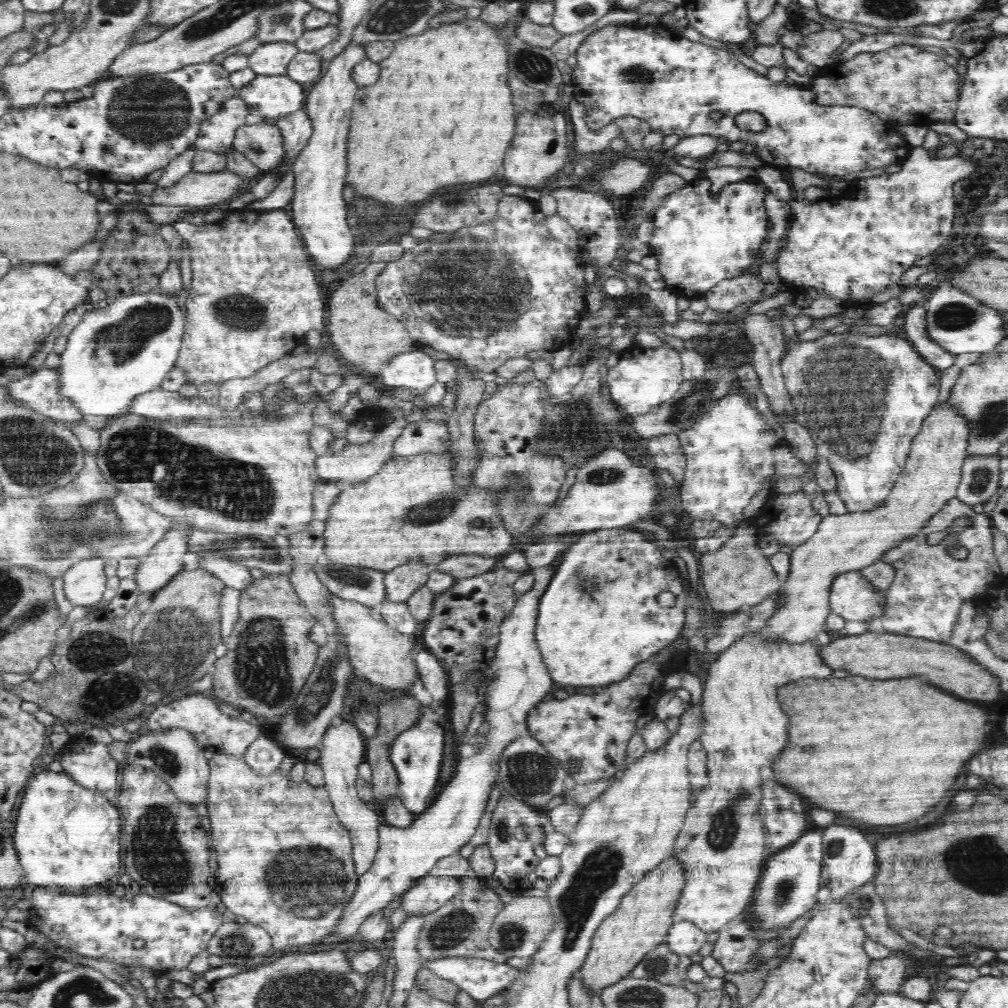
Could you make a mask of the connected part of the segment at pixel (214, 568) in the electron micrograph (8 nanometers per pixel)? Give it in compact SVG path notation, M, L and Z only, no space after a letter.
M208 553L198 558L198 566L220 579L226 587L243 591L252 581L249 568L238 561L226 559L220 553Z

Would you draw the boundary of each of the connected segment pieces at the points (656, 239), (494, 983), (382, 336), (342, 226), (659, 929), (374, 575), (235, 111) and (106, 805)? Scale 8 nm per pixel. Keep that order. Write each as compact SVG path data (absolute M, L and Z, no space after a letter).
M707 177L687 182L684 188L680 188L680 190L676 190L676 192L672 192L672 194L665 196L658 205L658 208L654 210L652 220L654 221L654 234L652 234L652 240L650 240L648 244L648 254L658 259L658 271L665 280L666 288L669 291L672 291L678 297L695 298L698 296L703 296L705 292L710 291L711 288L715 287L721 280L740 274L744 269L749 269L753 262L760 259L759 248L762 246L762 243L766 238L766 229L768 228L769 222L769 216L764 204L764 197L768 192L766 185L759 181L759 179L751 177L743 179L739 182L724 185L717 194L713 194L710 191L710 186L710 179Z
M450 957L424 959L422 964L434 974L458 985L477 1002L506 991L520 978L520 969L508 963L492 962L491 959Z
M386 262L370 263L360 274L352 276L342 282L335 292L326 296L326 326L330 335L332 350L338 350L349 364L361 366L365 375L378 375L380 370L394 357L406 352L414 351L418 346L409 337L409 333L396 316L390 314L380 306L374 280L386 268Z
M352 41L338 56L335 56L330 61L324 76L318 79L307 90L304 108L308 111L308 116L312 120L313 133L308 139L307 145L300 151L300 154L291 166L295 176L295 189L288 210L298 233L302 234L308 254L312 255L318 264L329 269L336 269L342 266L355 253L354 234L350 231L351 226L347 220L347 208L344 196L342 196L342 190L344 190L344 184L346 184L344 178L348 174L346 144L348 144L348 134L351 128L350 117L356 94L359 90L359 86L352 78L352 72L354 66L364 59L366 59L364 45Z
M671 855L644 876L644 880L622 896L616 912L604 919L593 934L591 950L579 968L580 981L596 993L616 984L650 952L667 942L668 930L674 923L672 914L680 900L682 888L687 884L687 873L682 861Z
M324 553L314 564L314 573L331 596L354 601L368 609L386 602L385 571L346 564L329 564Z
M238 94L225 100L220 110L209 116L200 129L200 134L194 142L196 150L212 151L226 154L232 149L232 141L236 131L244 127L250 116L248 104L244 103Z
M40 768L30 780L28 780L27 787L23 791L24 796L22 797L22 804L16 809L17 819L15 822L14 847L19 858L21 869L24 872L24 882L29 883L32 887L45 887L46 889L56 890L60 893L78 894L80 892L85 892L88 886L109 883L109 880L113 876L116 876L120 870L123 870L123 859L120 858L120 854L123 853L120 848L120 846L122 846L122 844L120 844L120 832L122 832L122 830L120 830L120 828L122 828L122 824L120 824L120 822L122 822L121 817L118 816L119 811L117 810L115 803L108 801L100 791L86 788L81 784L74 782L74 779L64 772L59 773Z

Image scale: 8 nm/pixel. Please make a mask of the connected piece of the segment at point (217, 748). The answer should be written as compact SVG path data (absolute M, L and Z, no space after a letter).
M196 693L188 694L166 705L159 705L149 714L146 720L146 731L159 731L169 728L186 729L196 737L196 744L202 749L202 752L210 749L214 753L226 753L242 757L256 738L264 734L264 730L258 724L251 724L244 719L234 718L222 713L215 701L208 693Z

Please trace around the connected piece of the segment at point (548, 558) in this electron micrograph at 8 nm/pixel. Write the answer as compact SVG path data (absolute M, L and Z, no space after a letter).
M574 532L559 537L554 537L550 542L530 542L520 547L521 553L525 556L529 571L548 566L564 549L570 548L582 533Z

